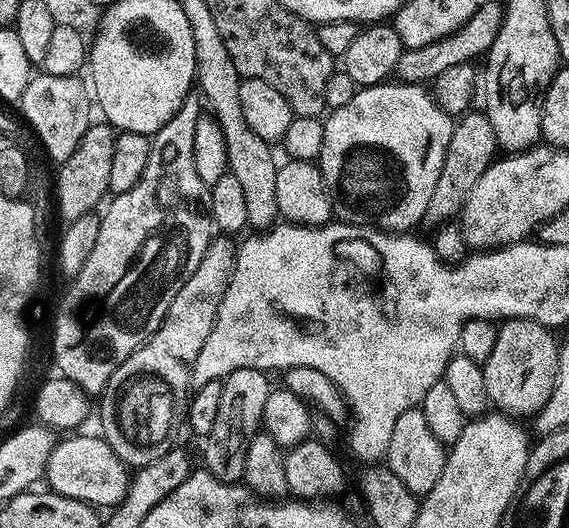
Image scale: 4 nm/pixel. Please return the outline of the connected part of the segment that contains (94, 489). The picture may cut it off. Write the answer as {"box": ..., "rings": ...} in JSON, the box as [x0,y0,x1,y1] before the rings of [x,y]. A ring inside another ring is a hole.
{"box":[44,433,129,508],"rings":[[[84,433],[61,437],[64,439],[53,445],[48,467],[44,470],[47,489],[53,494],[80,500],[97,508],[117,506],[128,491],[129,471],[104,443],[103,437]]]}

